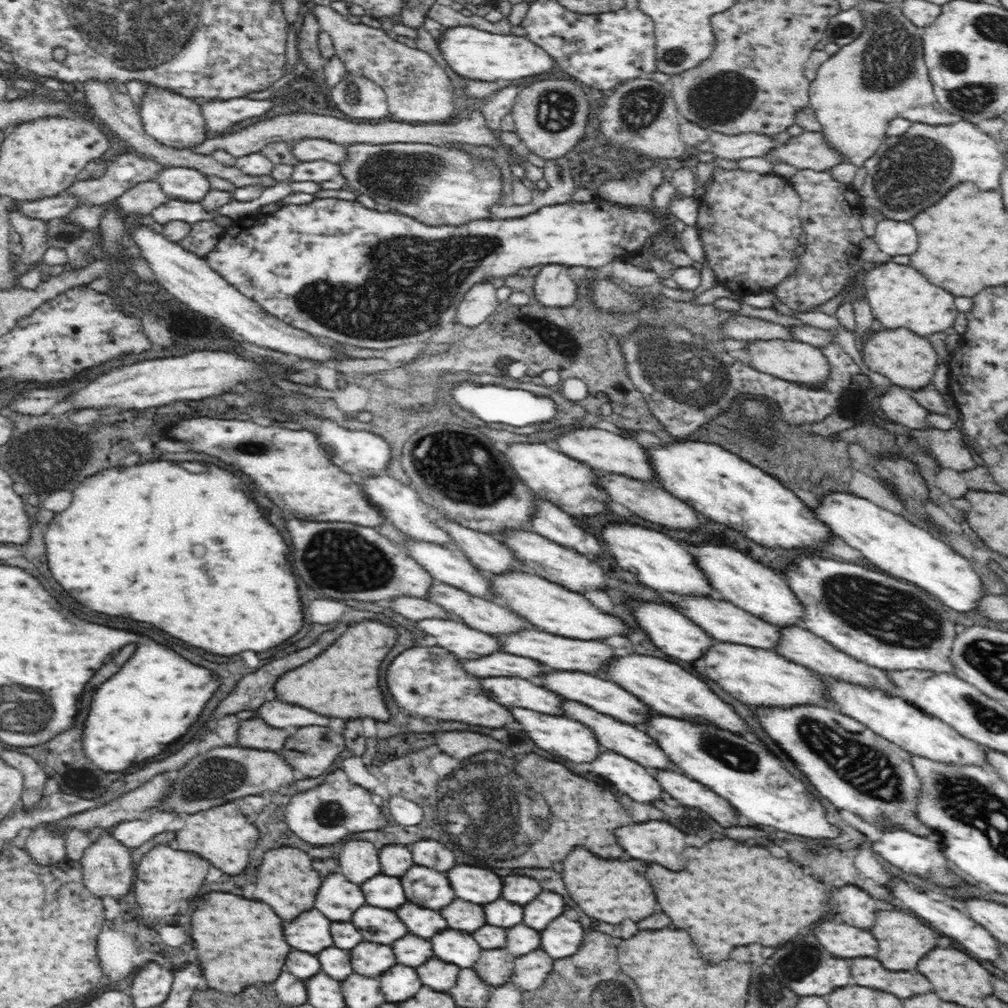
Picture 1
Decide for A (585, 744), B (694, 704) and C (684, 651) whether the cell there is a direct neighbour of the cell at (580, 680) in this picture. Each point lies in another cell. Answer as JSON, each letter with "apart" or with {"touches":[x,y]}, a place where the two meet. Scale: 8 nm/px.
{"A":"apart","B":{"touches":[632,694]},"C":"apart"}

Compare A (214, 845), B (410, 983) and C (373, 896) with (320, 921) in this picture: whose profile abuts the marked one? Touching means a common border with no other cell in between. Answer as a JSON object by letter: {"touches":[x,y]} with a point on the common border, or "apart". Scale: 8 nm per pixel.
{"A":"apart","B":"apart","C":"apart"}

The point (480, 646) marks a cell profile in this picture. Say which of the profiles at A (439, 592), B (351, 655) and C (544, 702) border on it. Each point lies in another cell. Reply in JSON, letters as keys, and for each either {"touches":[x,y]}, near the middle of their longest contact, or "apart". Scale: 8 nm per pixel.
{"A":{"touches":[475,628]},"B":"apart","C":"apart"}

